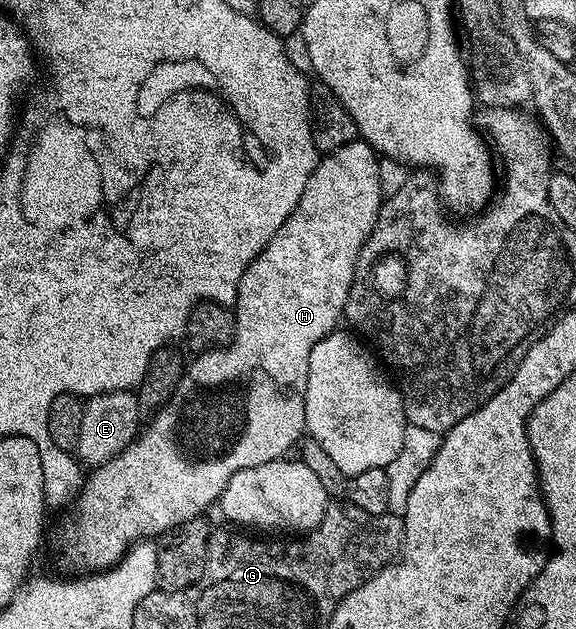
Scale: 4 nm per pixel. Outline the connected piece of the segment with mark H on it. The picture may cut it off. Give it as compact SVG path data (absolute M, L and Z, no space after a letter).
M355 140L339 147L335 151L324 154L318 160L313 169L313 173L307 179L307 187L303 187L303 195L291 211L287 223L279 227L279 231L267 243L267 247L257 258L250 263L243 271L243 279L239 279L237 288L237 304L235 306L235 316L237 327L233 331L233 340L227 345L207 349L196 354L197 357L188 362L181 377L180 385L174 390L169 400L165 402L152 416L148 418L149 426L142 428L134 437L132 443L126 446L121 453L115 455L107 463L96 466L84 478L84 485L72 502L71 510L73 514L66 519L61 535L61 547L64 557L74 565L77 571L96 571L105 570L113 567L130 546L142 539L153 539L158 535L164 535L176 525L181 525L185 521L190 521L193 517L202 516L209 504L216 502L221 493L227 487L227 483L233 475L240 469L247 467L259 467L268 461L280 461L286 456L289 448L296 446L302 440L306 432L305 427L305 392L307 391L307 371L309 370L309 360L311 359L311 347L319 343L327 334L334 332L338 328L337 324L342 324L345 316L345 304L347 303L349 292L358 276L359 270L357 260L363 251L363 243L371 235L375 227L375 219L381 210L383 192L381 193L381 165L379 155L371 148L366 141Z

